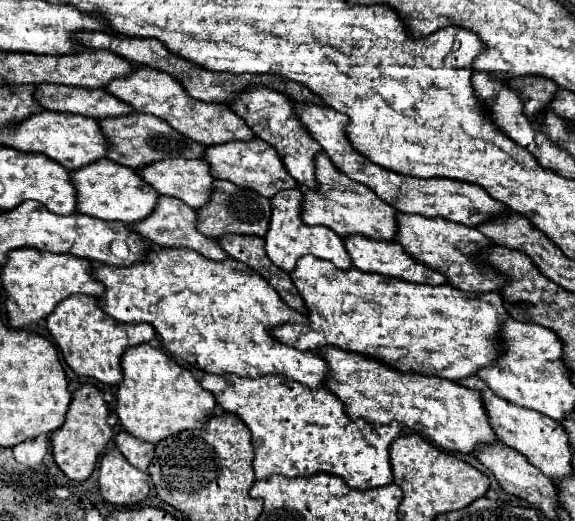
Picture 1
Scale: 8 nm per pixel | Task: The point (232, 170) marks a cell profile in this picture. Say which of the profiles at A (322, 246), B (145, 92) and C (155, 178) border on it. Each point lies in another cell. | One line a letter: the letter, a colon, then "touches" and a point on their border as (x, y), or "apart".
A: touches (283, 189)
B: touches (230, 140)
C: touches (208, 167)

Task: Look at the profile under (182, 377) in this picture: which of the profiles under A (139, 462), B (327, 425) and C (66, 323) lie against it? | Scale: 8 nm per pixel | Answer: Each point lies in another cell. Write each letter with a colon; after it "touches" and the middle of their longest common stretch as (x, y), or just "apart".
A: touches (138, 437)
B: touches (208, 391)
C: touches (120, 360)

